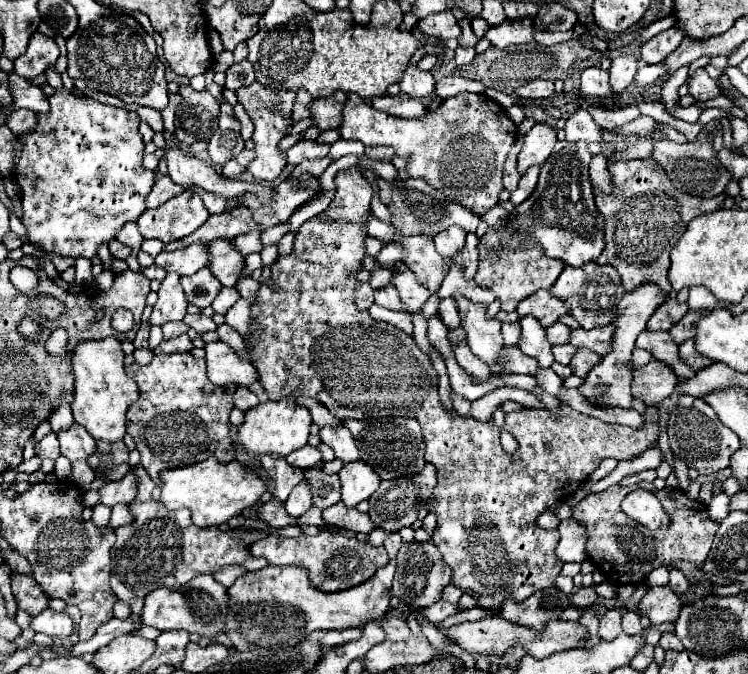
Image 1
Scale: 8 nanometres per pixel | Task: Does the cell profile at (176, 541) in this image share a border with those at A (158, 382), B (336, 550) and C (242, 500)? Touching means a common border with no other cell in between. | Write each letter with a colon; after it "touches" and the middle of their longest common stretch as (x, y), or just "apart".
A: touches (147, 474)
B: touches (257, 556)
C: touches (190, 512)

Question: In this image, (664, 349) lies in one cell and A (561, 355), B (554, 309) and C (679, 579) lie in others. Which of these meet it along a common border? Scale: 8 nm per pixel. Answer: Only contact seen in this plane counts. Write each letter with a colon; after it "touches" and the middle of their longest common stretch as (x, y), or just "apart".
A: apart
B: apart
C: apart

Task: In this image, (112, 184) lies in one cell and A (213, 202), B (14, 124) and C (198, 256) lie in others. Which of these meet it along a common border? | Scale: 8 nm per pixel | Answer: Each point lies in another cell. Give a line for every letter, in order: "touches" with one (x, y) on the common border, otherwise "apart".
A: apart
B: touches (34, 127)
C: apart

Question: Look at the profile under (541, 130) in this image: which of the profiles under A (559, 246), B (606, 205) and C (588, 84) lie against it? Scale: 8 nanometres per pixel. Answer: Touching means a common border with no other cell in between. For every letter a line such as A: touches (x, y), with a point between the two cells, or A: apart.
A: touches (550, 154)
B: apart
C: apart

